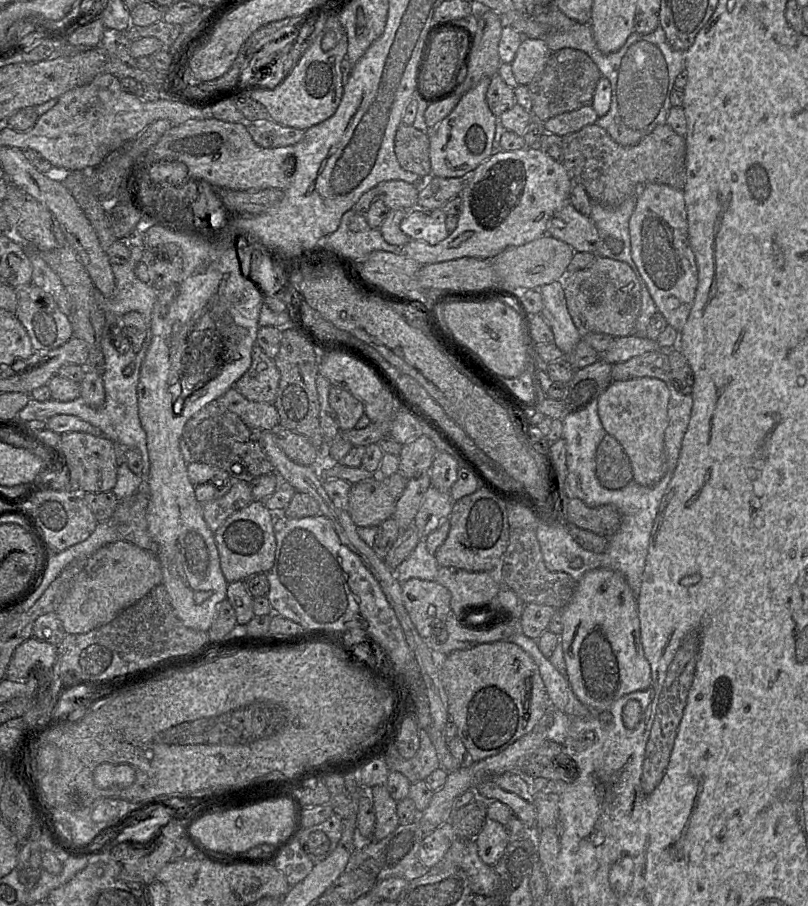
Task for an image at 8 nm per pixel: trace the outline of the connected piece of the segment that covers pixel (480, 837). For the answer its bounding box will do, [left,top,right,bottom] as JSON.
[475,818,508,866]

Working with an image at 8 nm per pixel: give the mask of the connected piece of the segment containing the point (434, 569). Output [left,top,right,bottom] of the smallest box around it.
[394,539,439,584]

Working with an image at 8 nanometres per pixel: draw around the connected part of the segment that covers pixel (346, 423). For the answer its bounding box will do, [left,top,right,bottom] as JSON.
[328,386,365,431]

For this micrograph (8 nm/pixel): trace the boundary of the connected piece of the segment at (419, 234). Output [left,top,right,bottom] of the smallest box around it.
[400,209,448,245]

